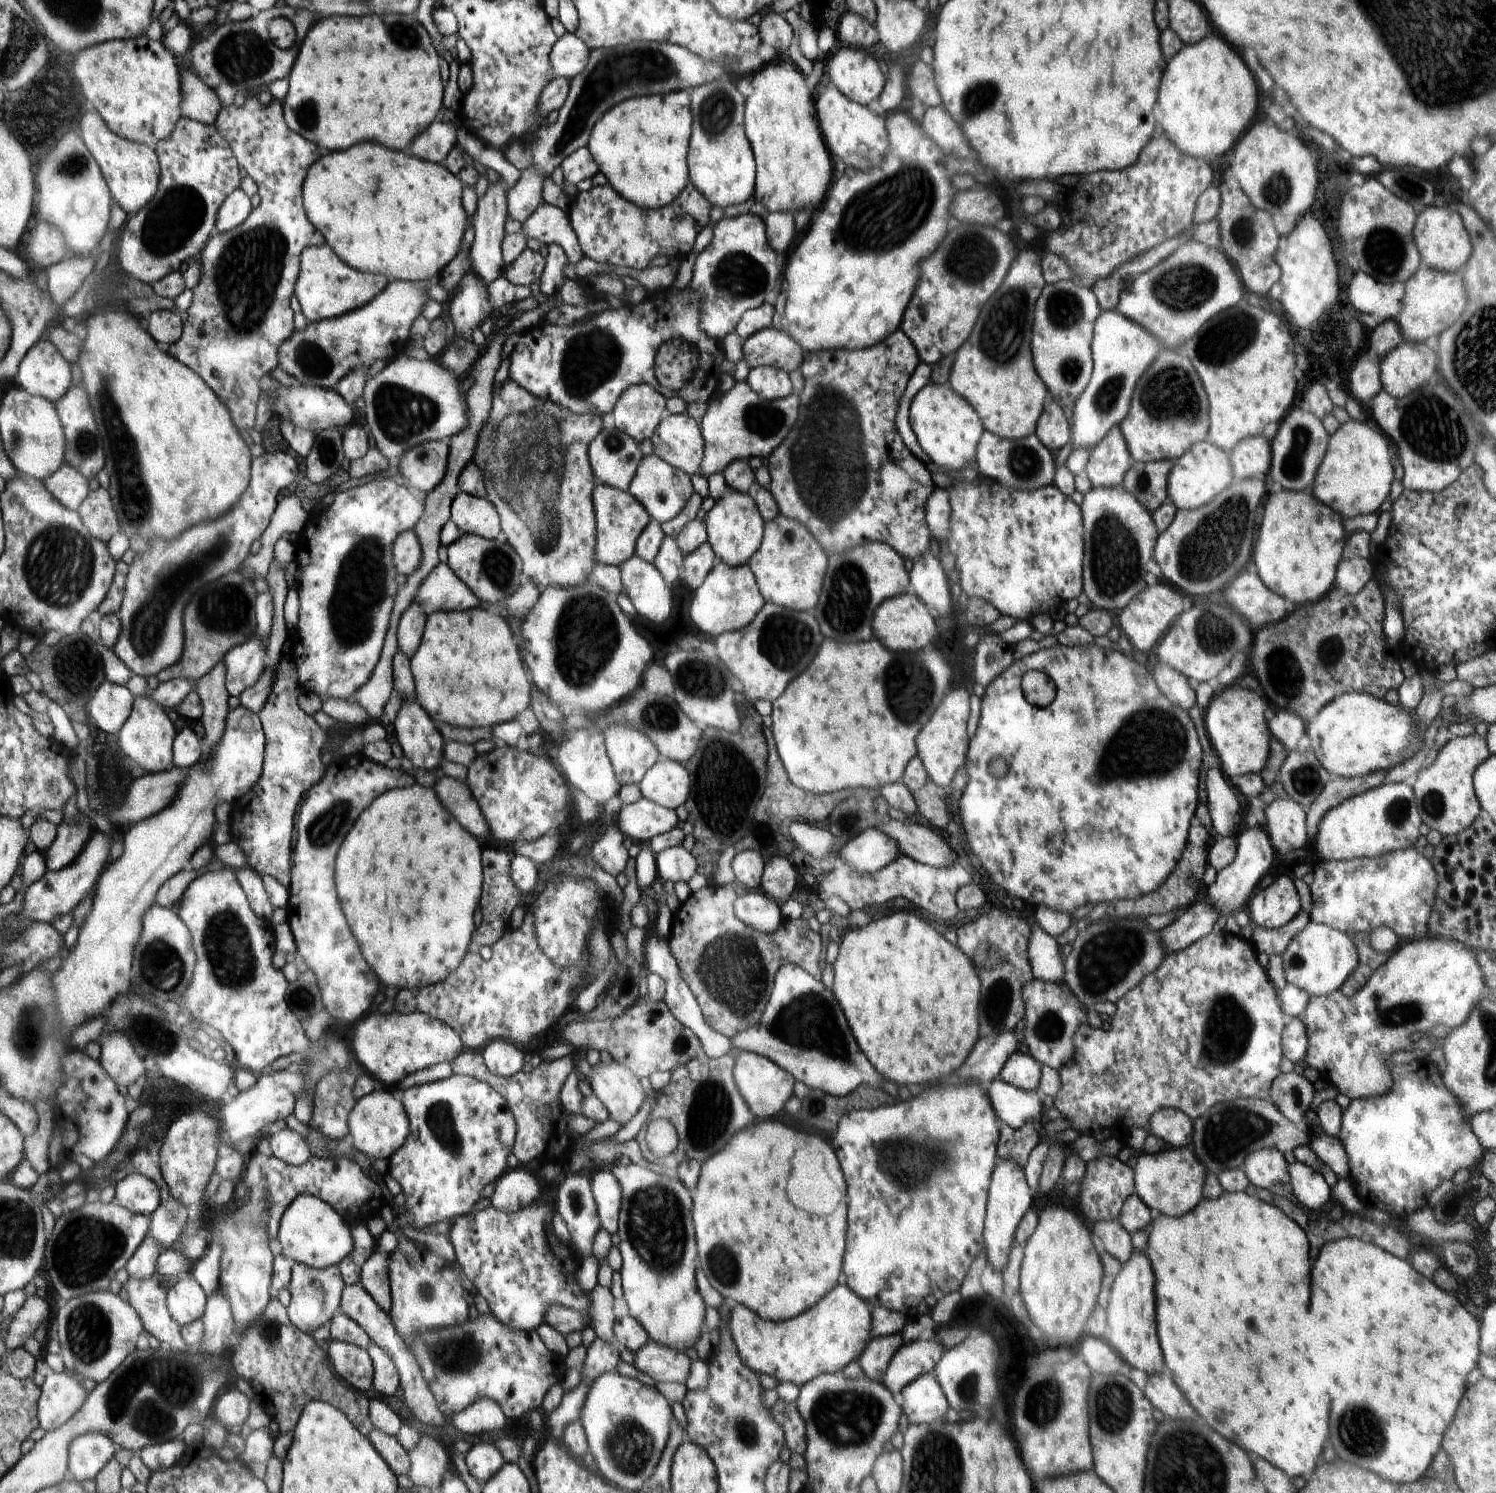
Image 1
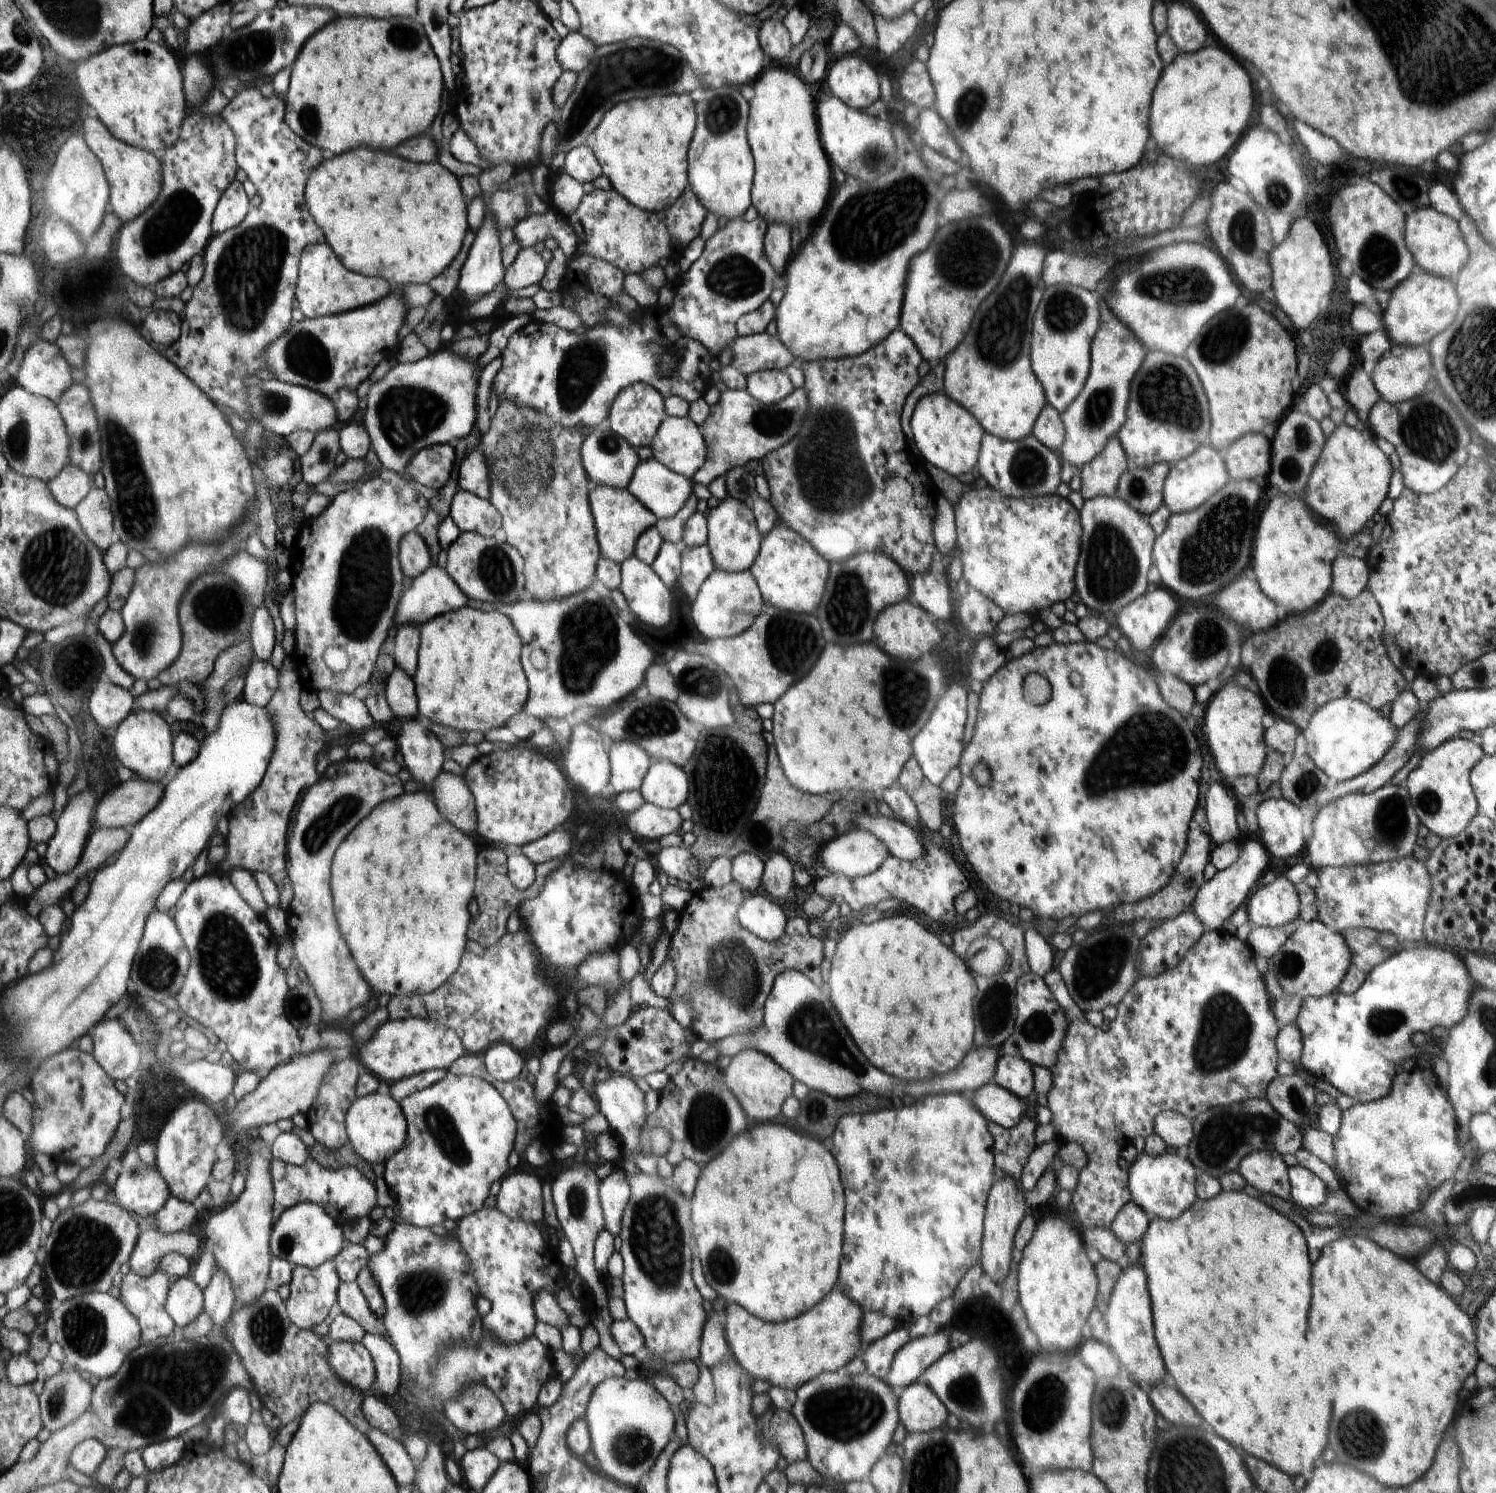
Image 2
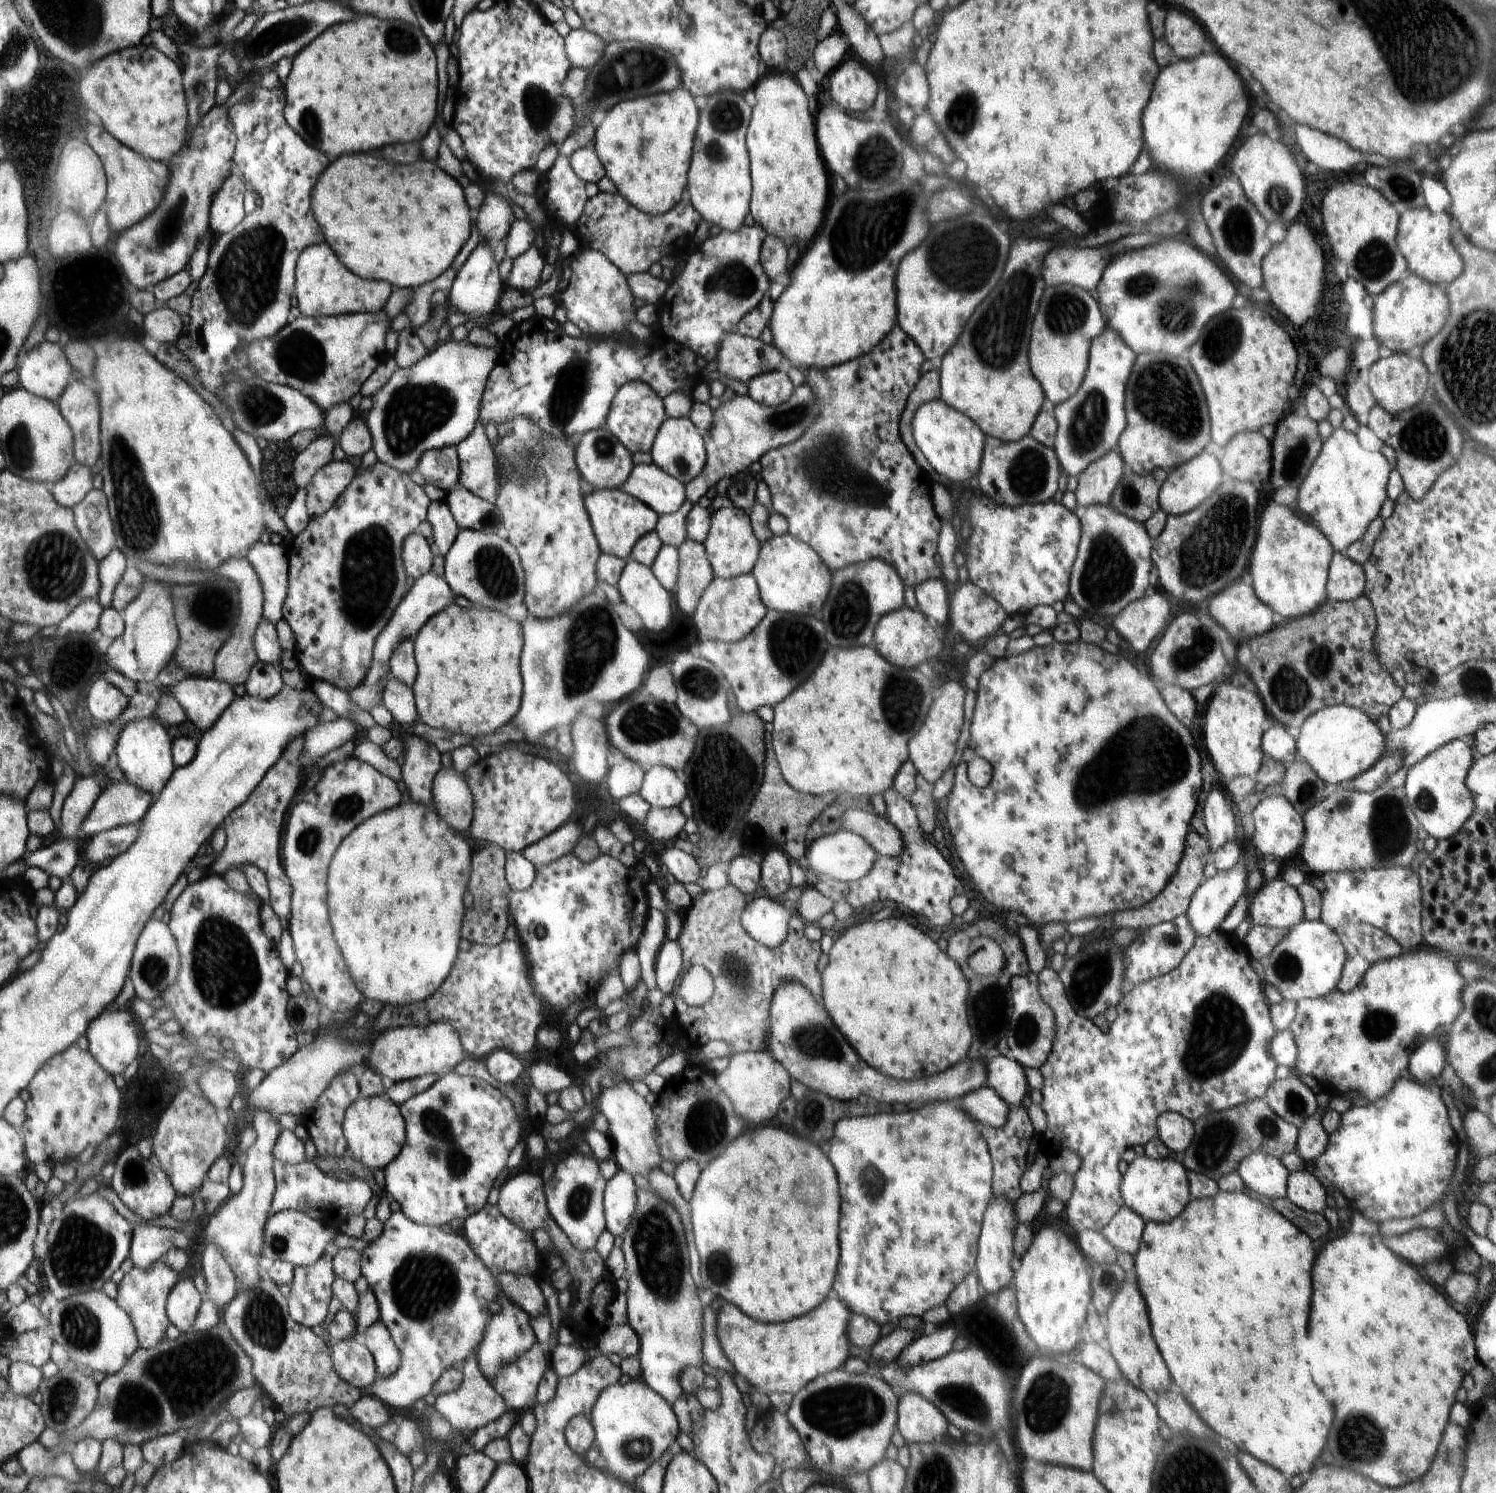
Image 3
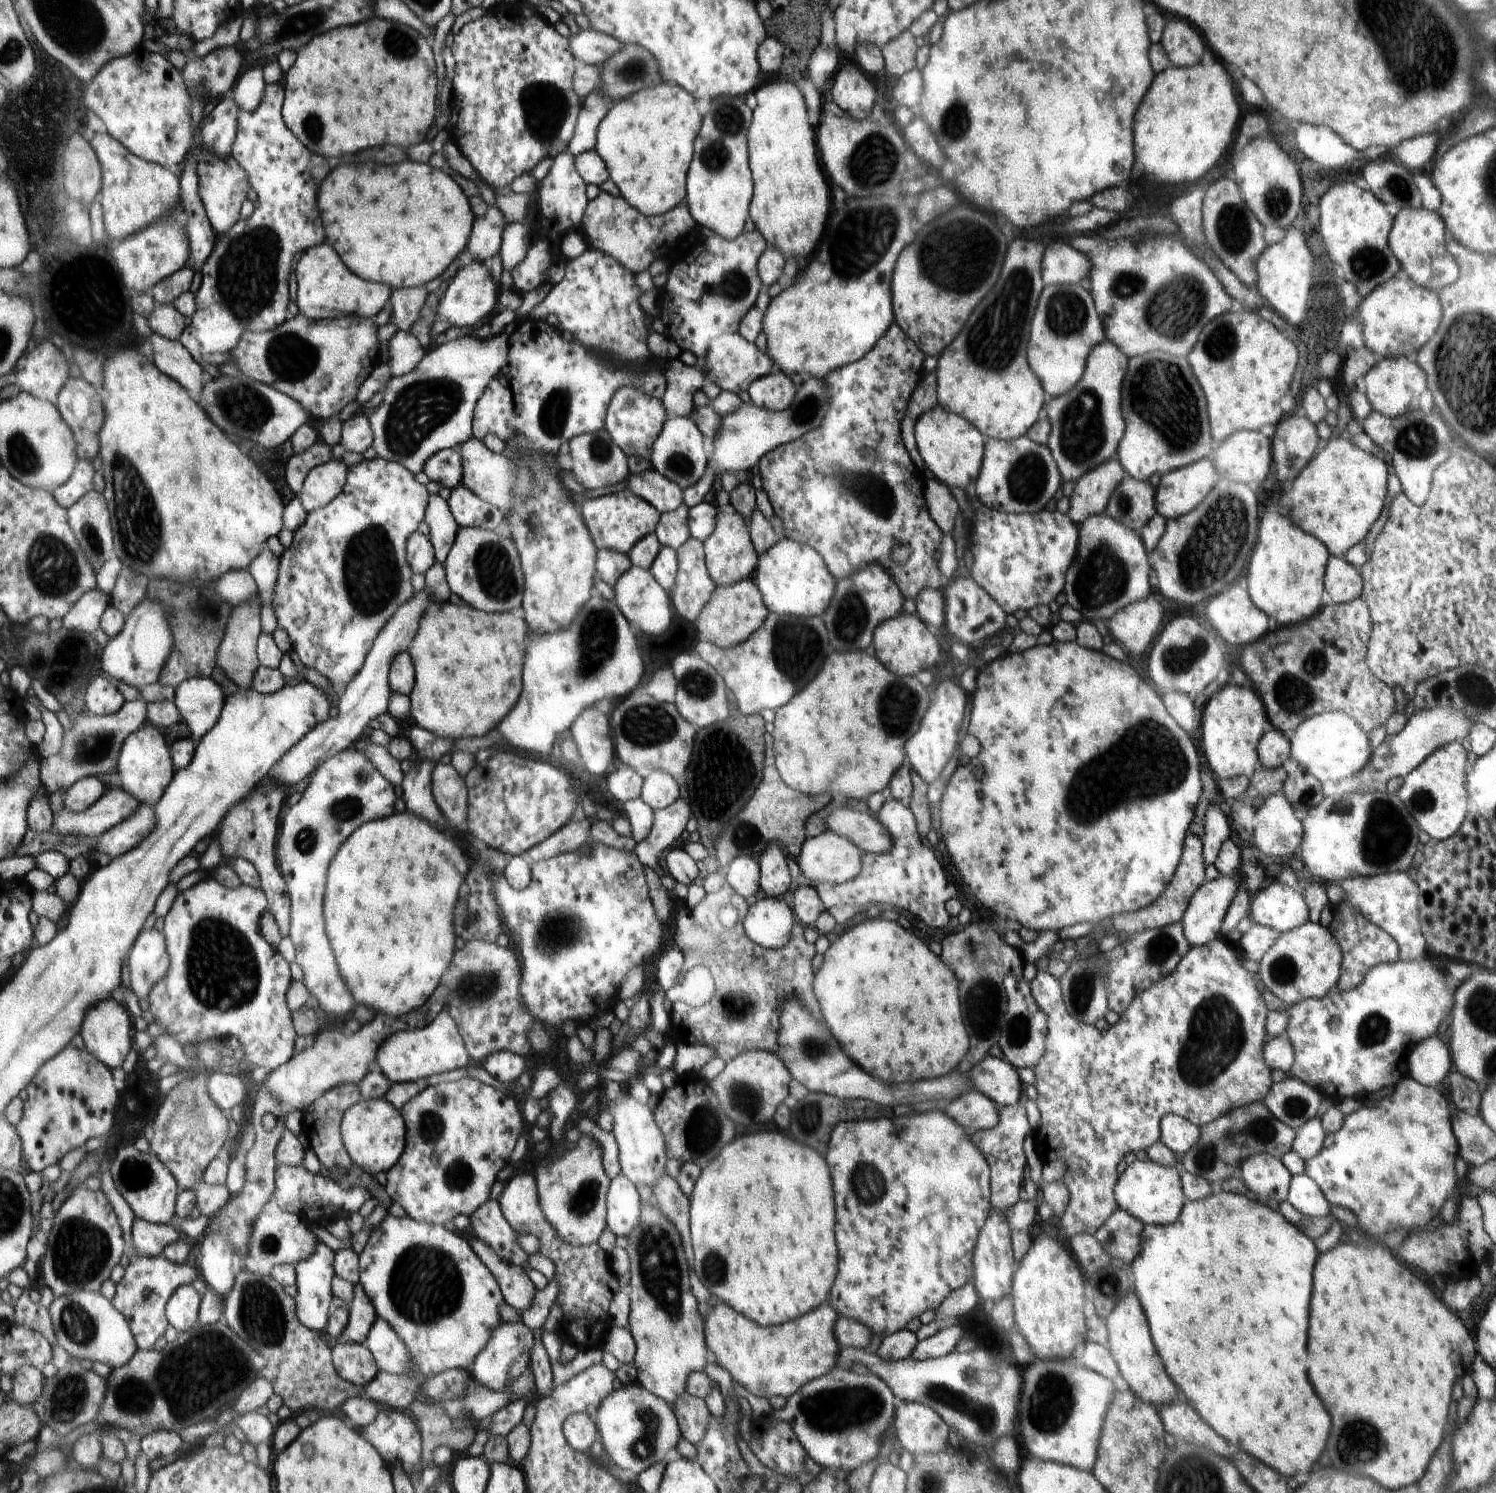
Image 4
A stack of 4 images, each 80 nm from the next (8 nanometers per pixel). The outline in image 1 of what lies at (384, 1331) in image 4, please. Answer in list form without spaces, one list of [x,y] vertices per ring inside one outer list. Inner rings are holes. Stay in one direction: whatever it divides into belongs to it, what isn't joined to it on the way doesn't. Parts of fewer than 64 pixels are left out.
[[[370,1343],[366,1350],[374,1365],[373,1387],[386,1396],[396,1394],[397,1388],[402,1386],[402,1381],[392,1356],[376,1343]]]

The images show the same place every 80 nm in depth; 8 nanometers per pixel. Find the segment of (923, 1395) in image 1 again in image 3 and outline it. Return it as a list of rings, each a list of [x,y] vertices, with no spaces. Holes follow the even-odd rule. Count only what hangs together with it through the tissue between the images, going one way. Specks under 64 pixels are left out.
[[[918,1392],[901,1394],[899,1403],[899,1428],[907,1444],[938,1442],[948,1430],[942,1410]]]

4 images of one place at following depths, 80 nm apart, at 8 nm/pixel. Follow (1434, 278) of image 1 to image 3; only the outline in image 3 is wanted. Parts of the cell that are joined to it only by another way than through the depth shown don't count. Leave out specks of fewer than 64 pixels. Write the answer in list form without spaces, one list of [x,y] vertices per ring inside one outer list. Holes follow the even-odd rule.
[[[1408,269],[1395,283],[1370,299],[1368,308],[1373,311],[1372,332],[1384,353],[1406,353],[1420,358],[1424,344],[1440,332],[1448,318],[1448,297],[1444,288],[1426,282]]]

